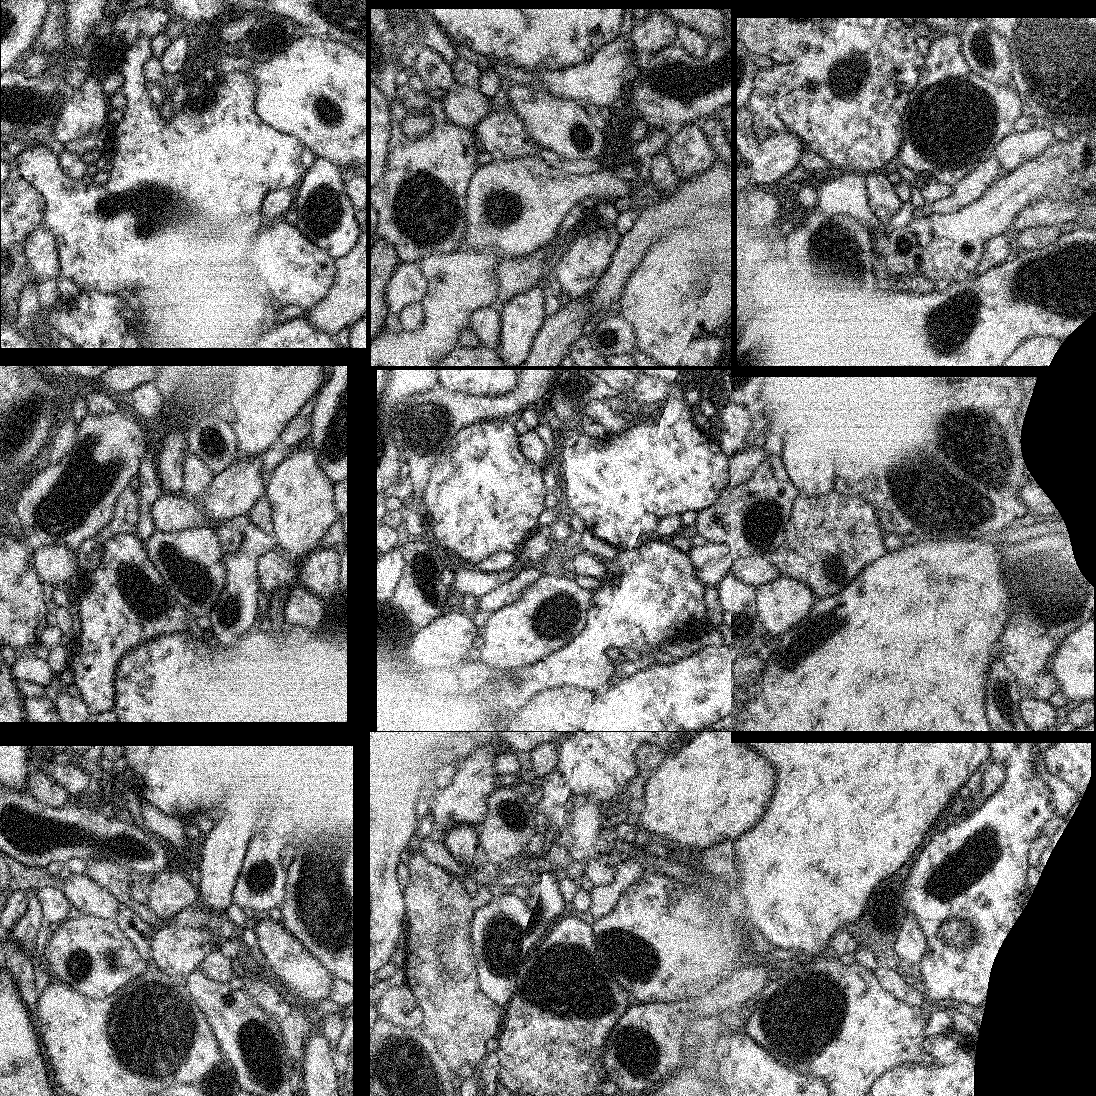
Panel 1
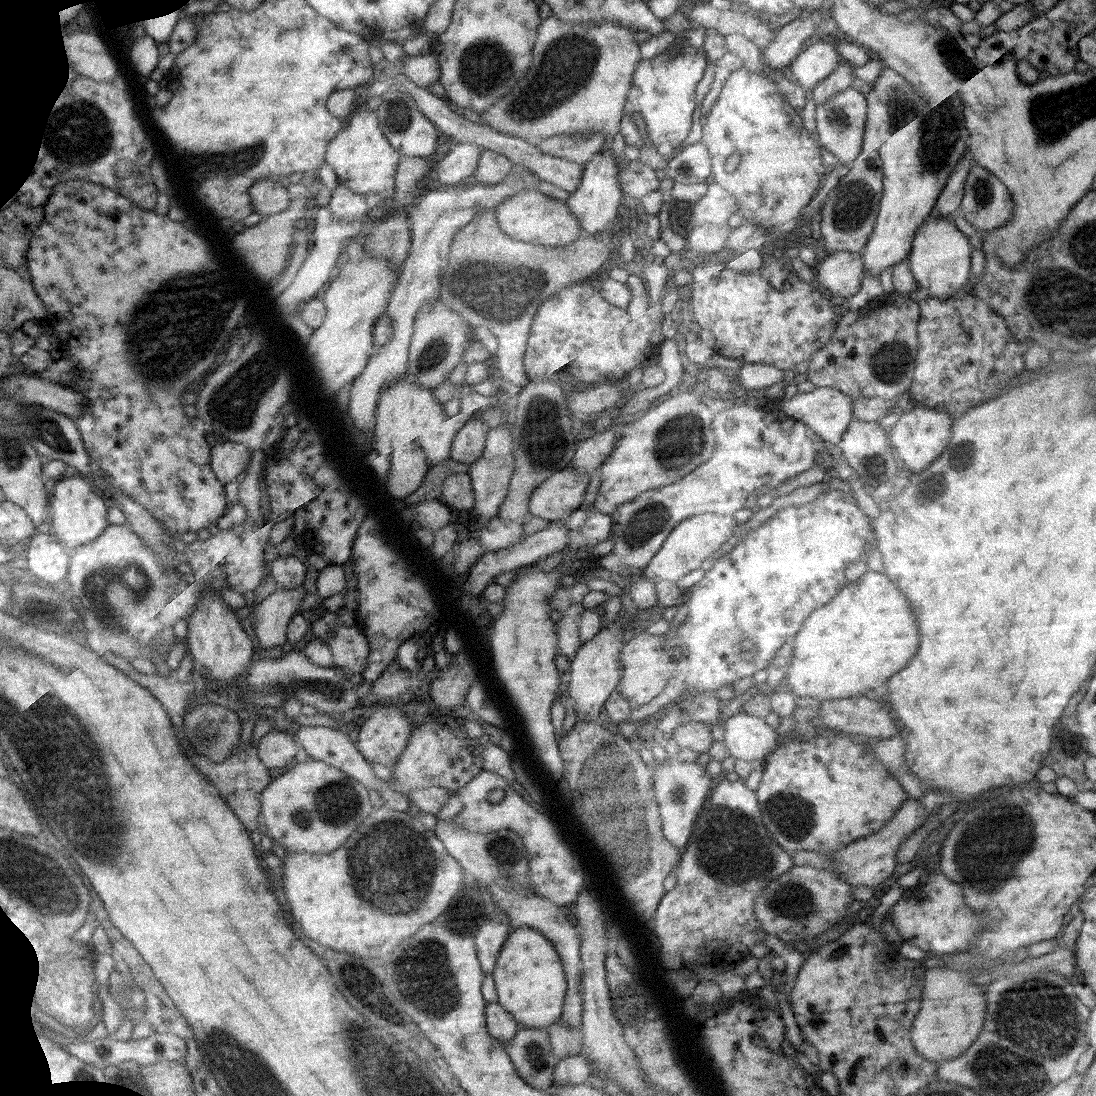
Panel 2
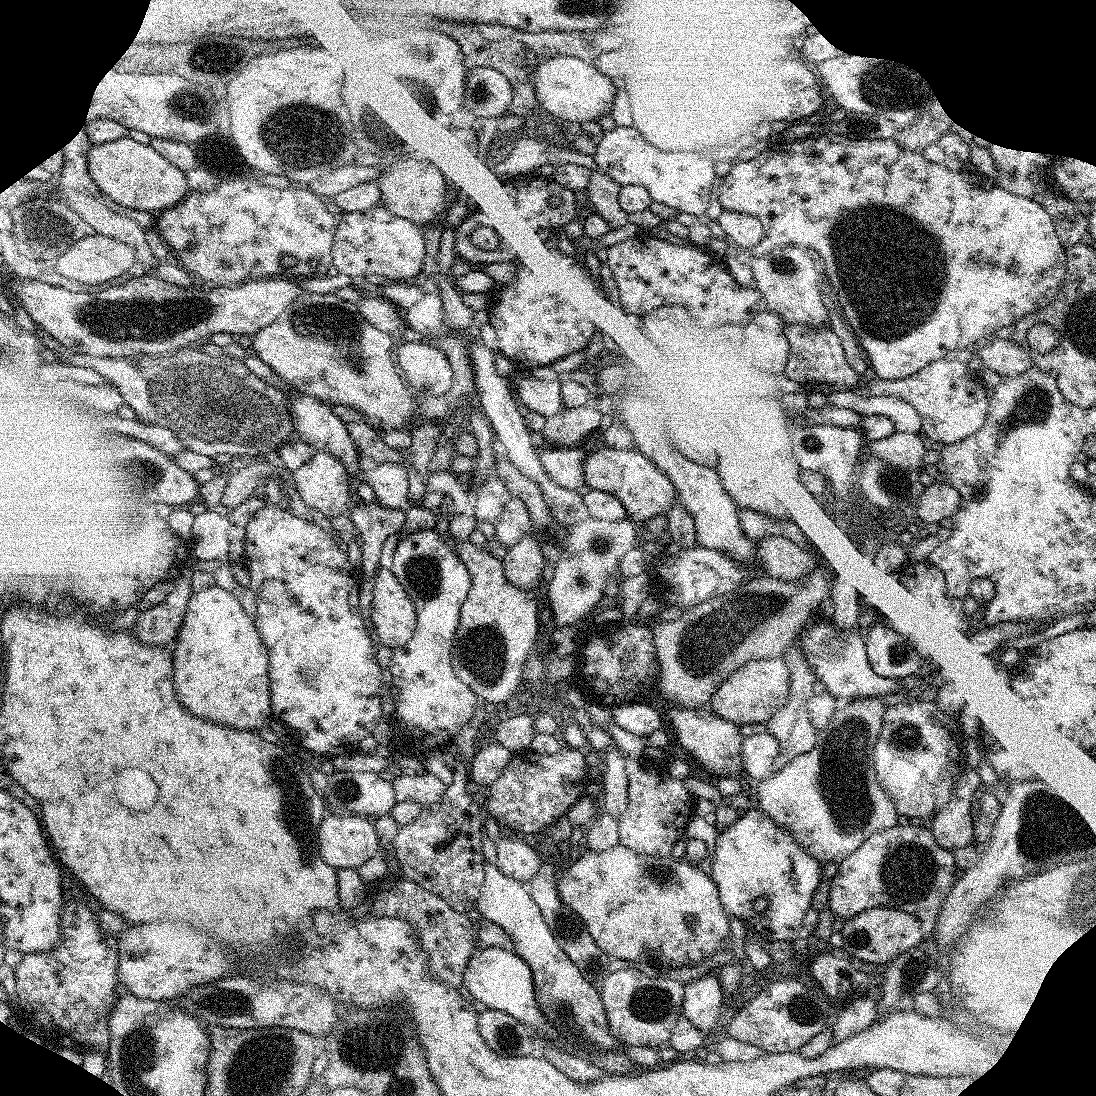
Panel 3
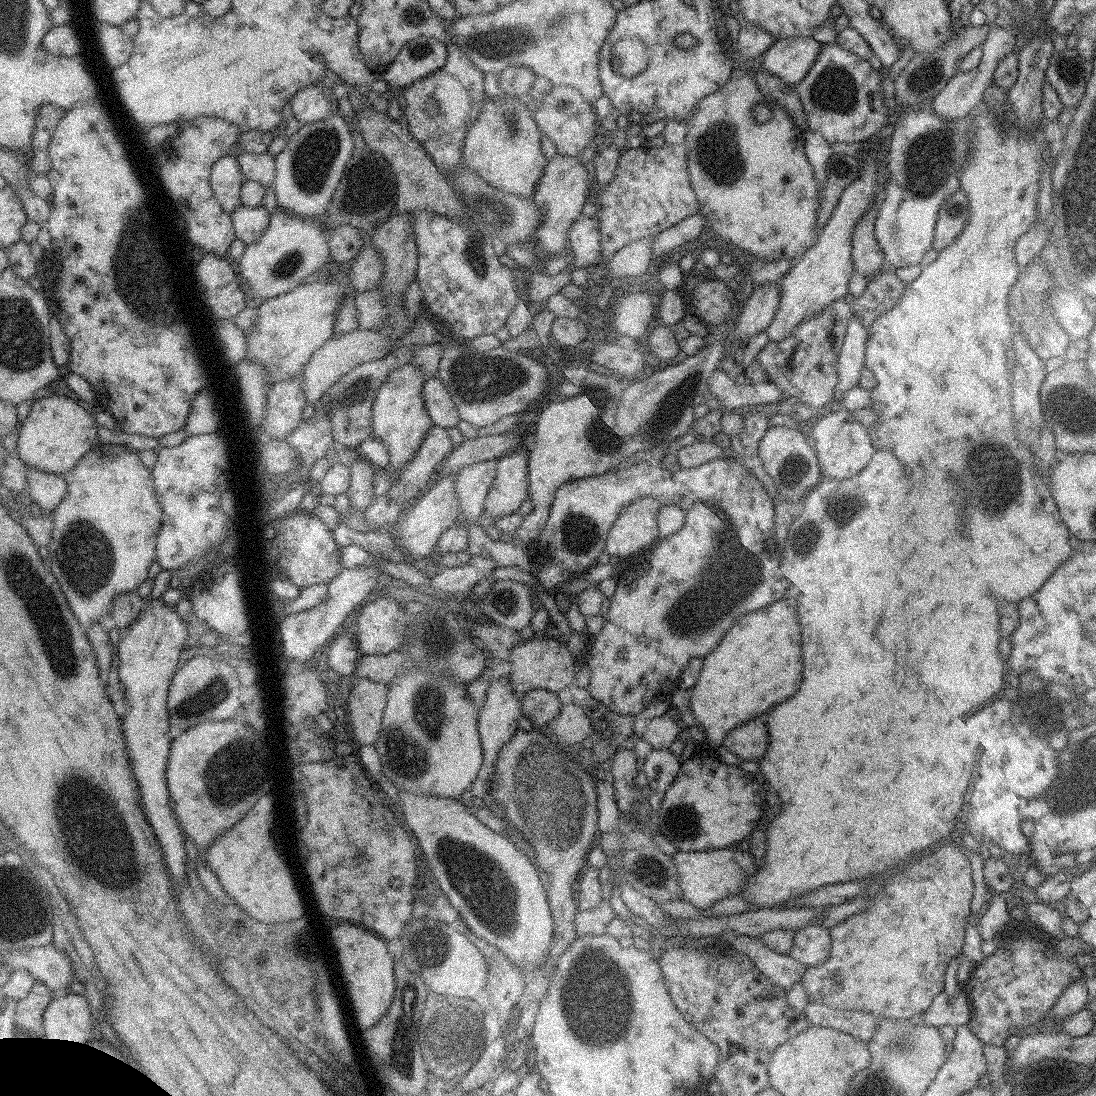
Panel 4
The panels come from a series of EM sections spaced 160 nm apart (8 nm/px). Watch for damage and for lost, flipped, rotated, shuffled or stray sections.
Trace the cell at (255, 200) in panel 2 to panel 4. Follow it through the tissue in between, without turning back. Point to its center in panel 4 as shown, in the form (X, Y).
(311, 106)

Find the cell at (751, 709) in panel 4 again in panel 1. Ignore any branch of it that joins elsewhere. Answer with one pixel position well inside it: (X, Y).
(725, 778)

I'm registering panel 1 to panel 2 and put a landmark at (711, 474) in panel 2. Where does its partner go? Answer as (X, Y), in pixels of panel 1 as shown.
(573, 650)

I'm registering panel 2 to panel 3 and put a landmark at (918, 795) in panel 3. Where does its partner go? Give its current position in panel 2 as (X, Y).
(510, 22)

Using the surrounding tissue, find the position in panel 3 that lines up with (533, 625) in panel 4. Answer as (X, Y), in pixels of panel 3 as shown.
(362, 481)

